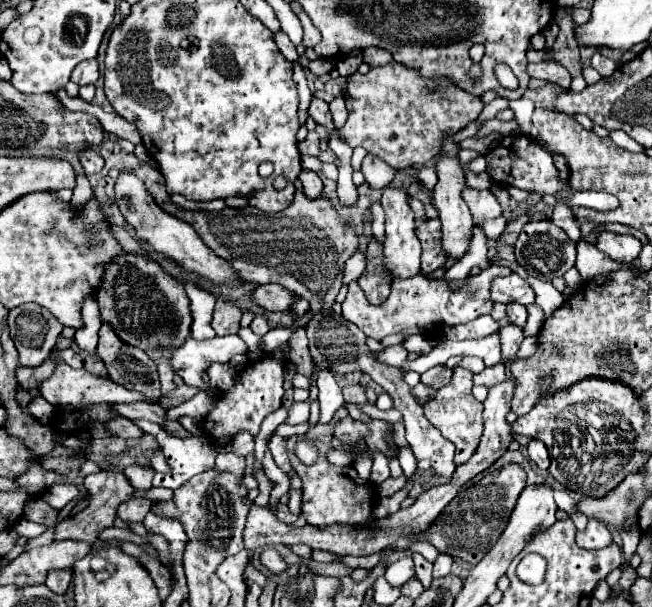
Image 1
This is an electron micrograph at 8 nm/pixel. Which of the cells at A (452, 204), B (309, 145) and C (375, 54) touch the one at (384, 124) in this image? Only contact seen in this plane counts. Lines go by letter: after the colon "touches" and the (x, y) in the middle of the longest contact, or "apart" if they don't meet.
A: touches (442, 142)
B: apart
C: touches (382, 65)

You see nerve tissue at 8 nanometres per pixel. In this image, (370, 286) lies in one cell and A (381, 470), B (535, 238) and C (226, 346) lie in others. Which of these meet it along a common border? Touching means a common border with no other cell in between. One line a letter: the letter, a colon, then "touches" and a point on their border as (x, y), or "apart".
A: apart
B: apart
C: apart

